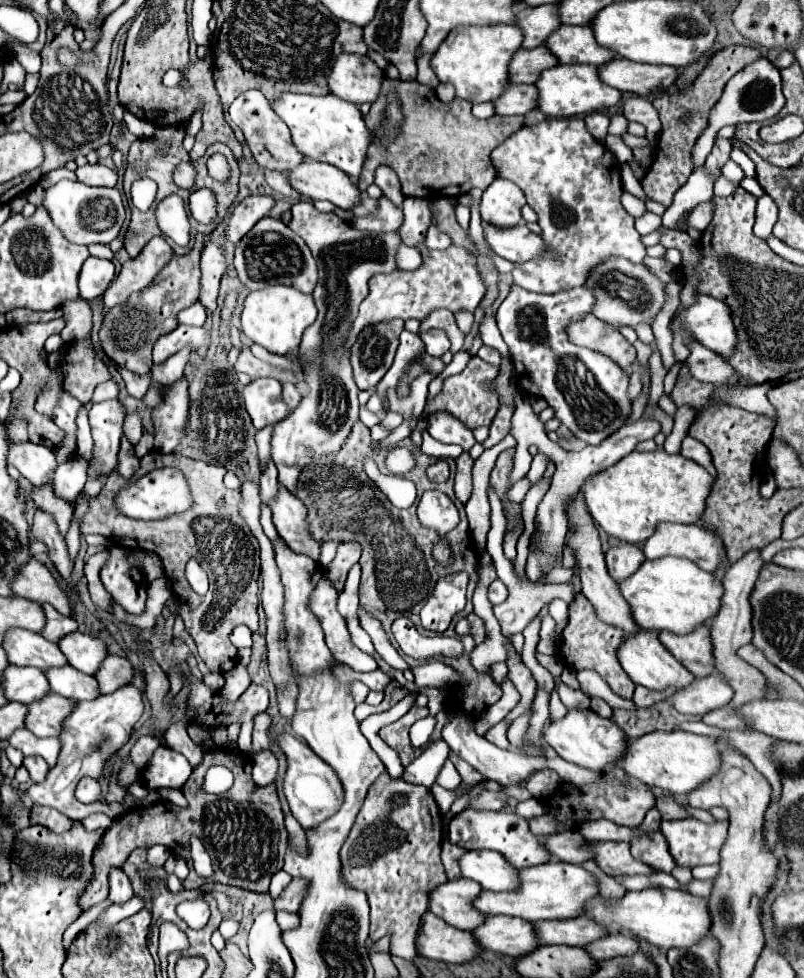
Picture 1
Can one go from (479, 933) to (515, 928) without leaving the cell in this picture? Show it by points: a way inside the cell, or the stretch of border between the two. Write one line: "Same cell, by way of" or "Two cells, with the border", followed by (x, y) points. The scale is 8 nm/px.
Same cell, by way of (490, 931)

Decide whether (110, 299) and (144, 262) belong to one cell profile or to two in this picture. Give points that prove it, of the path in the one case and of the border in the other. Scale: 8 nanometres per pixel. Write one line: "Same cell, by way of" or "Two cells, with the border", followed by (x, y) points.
Same cell, by way of (134, 279)

